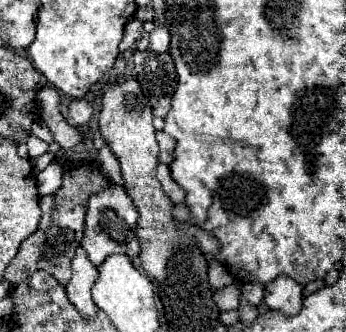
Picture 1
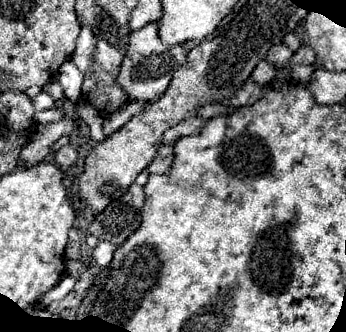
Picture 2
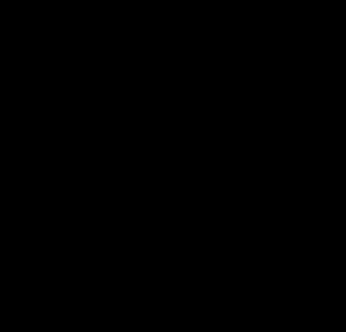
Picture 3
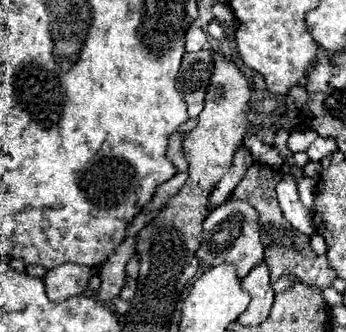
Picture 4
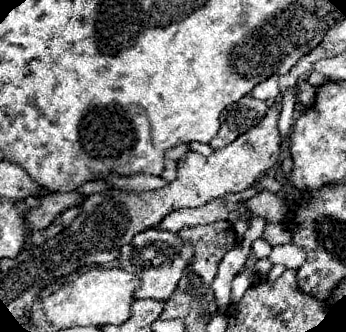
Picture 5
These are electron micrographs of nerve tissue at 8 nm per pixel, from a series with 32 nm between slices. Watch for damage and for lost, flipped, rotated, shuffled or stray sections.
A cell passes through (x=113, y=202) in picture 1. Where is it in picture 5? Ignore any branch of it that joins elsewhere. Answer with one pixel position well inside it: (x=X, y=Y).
(x=157, y=259)

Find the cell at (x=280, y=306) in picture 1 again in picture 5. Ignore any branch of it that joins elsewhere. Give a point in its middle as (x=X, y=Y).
(x=11, y=181)

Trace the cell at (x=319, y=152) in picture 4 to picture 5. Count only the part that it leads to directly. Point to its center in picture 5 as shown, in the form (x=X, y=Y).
(x=292, y=257)

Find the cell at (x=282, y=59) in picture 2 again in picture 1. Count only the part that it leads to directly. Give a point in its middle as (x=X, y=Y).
(x=228, y=299)

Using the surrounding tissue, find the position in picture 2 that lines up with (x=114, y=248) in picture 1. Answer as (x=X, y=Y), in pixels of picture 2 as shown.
(x=158, y=49)

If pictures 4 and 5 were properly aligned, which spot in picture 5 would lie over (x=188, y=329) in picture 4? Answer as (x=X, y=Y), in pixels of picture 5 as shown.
(x=66, y=298)

